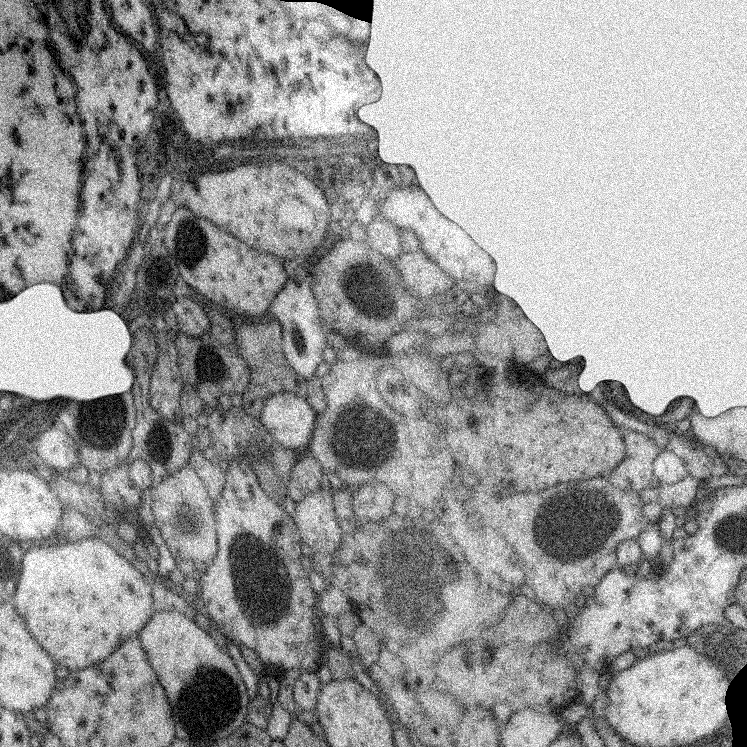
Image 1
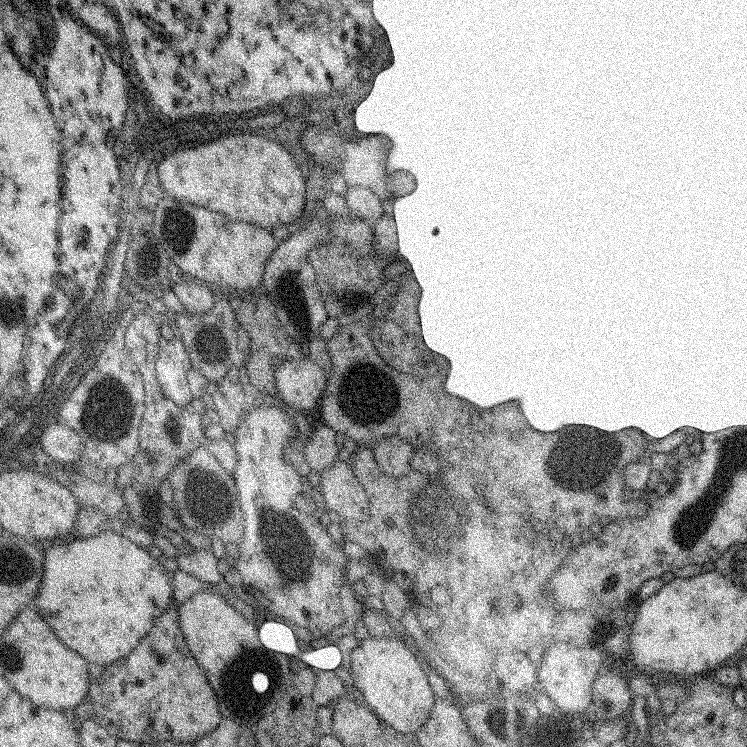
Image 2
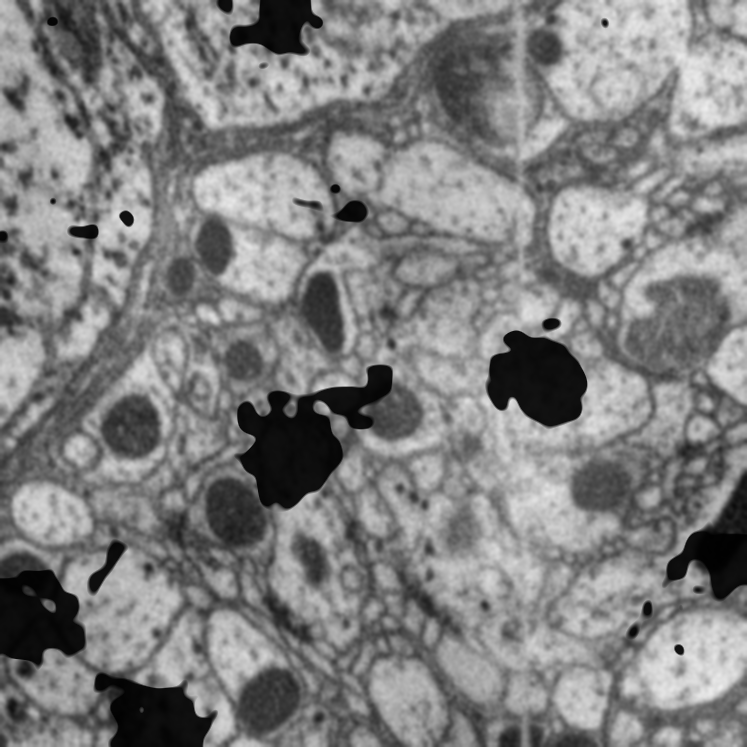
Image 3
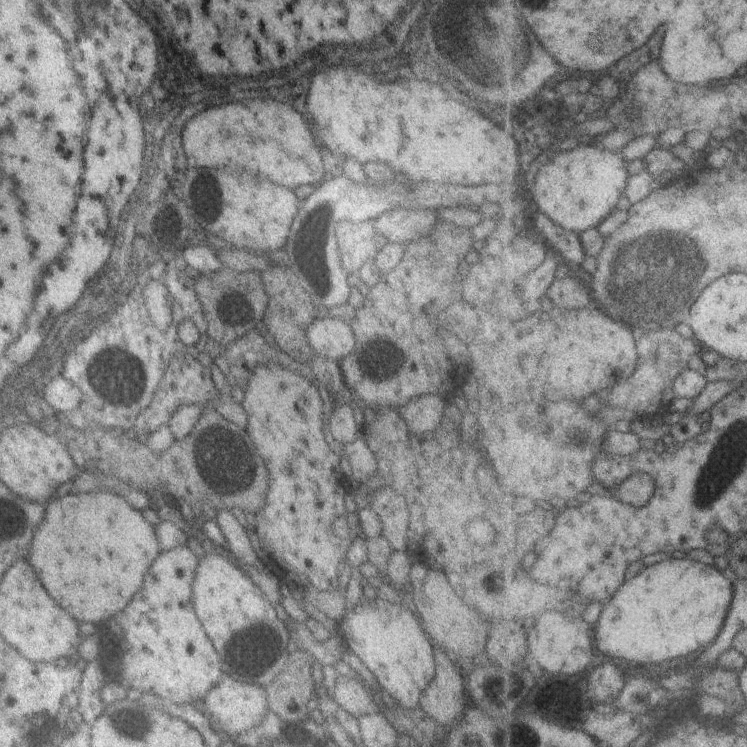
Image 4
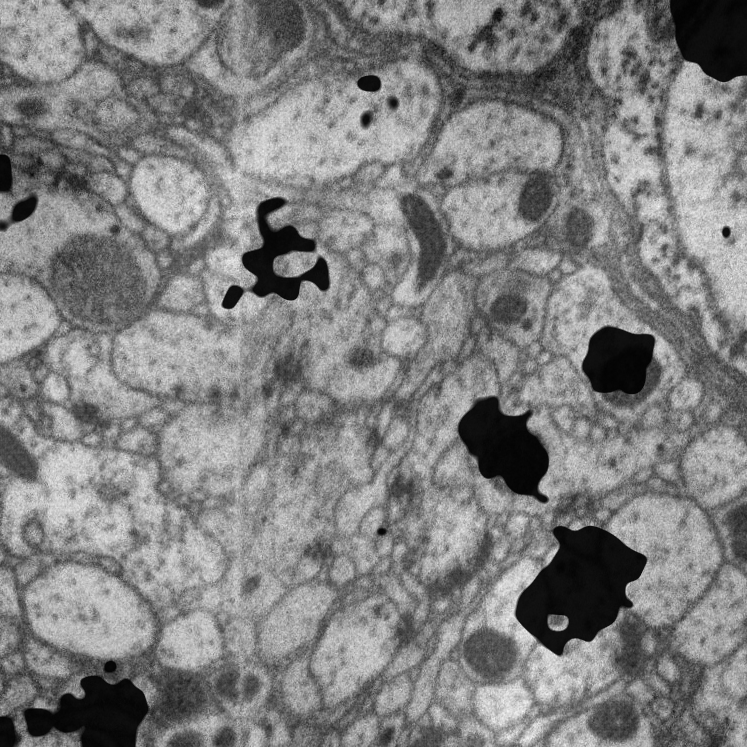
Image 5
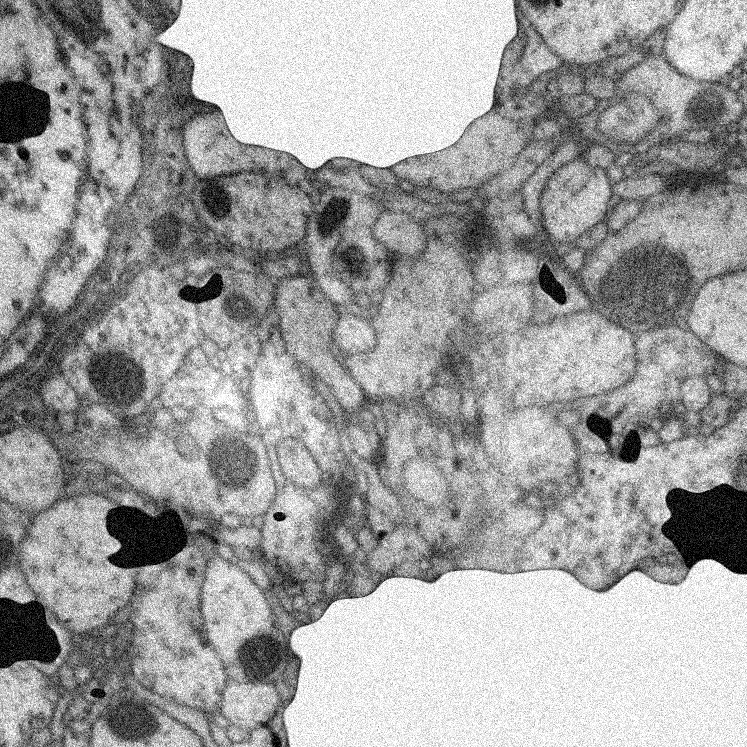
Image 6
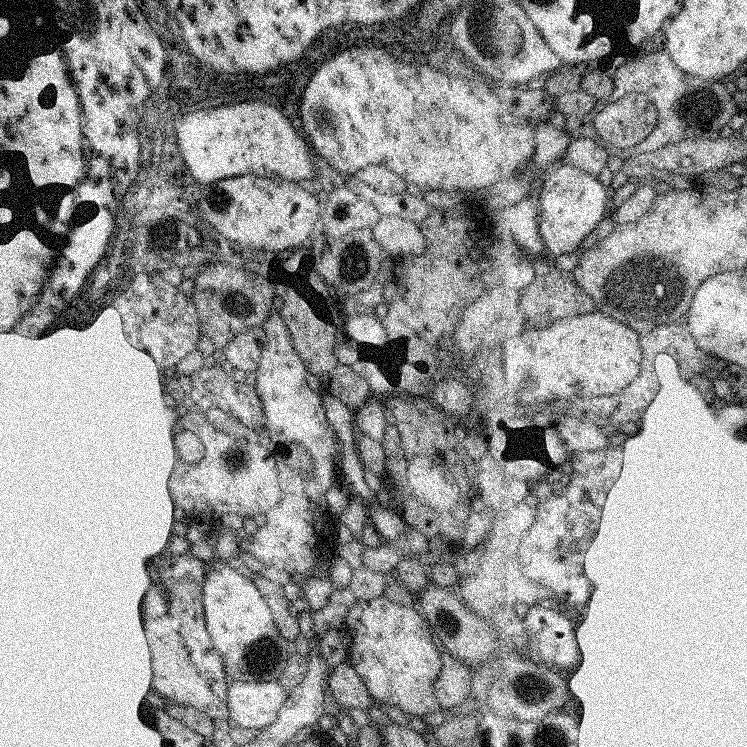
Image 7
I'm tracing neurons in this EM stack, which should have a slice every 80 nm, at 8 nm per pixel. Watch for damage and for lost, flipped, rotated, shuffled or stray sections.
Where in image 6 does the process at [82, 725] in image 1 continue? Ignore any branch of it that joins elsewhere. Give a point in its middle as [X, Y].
[173, 658]

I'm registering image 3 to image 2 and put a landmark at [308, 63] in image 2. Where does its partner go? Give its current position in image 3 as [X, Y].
[343, 80]

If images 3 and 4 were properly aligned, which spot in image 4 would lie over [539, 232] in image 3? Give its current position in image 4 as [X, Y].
[525, 181]

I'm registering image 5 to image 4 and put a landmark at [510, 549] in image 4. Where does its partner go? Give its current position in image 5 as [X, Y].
[236, 549]

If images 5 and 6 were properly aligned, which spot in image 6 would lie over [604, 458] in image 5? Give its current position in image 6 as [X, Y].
[142, 458]

